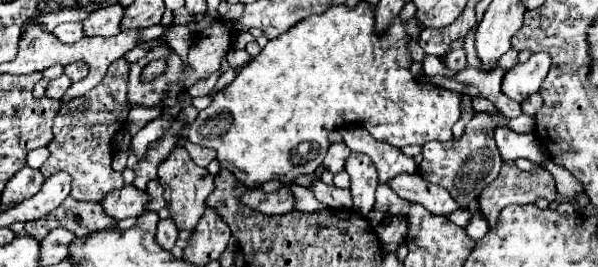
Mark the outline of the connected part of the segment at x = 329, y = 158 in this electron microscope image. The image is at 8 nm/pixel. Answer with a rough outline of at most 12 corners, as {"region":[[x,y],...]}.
{"region":[[331,143],[323,167],[331,173],[343,171],[349,147]]}

